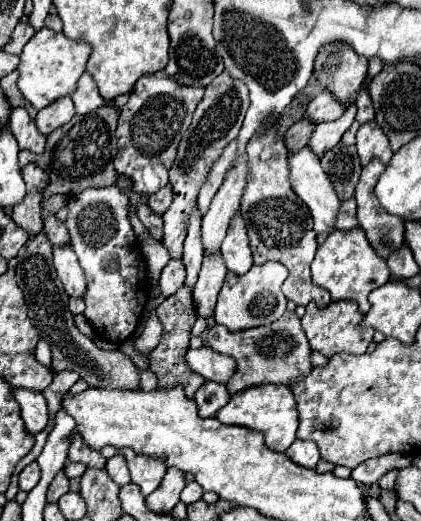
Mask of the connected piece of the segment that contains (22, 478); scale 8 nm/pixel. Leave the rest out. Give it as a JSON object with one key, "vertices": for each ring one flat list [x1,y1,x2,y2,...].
{"vertices":[[31,462,31,464,25,466,23,472,19,474,19,488,25,490,25,492,31,492,31,490,37,486,39,478,41,478,41,468,39,468,37,462]]}

